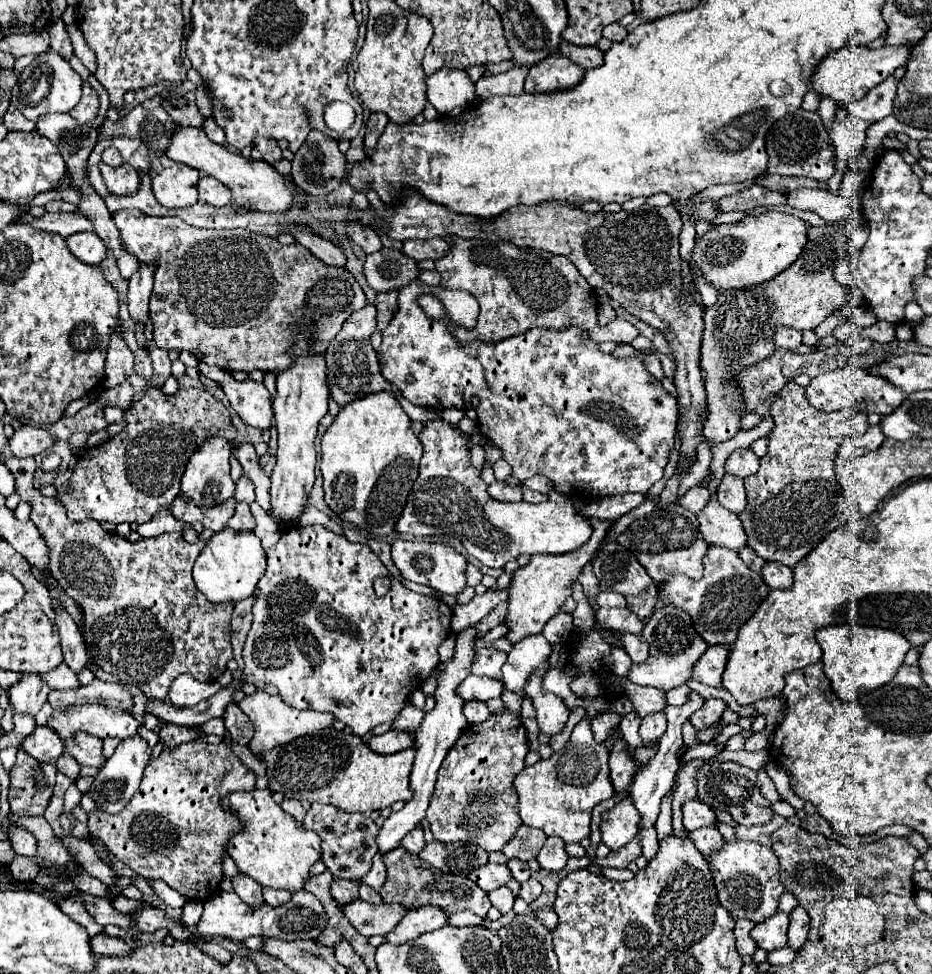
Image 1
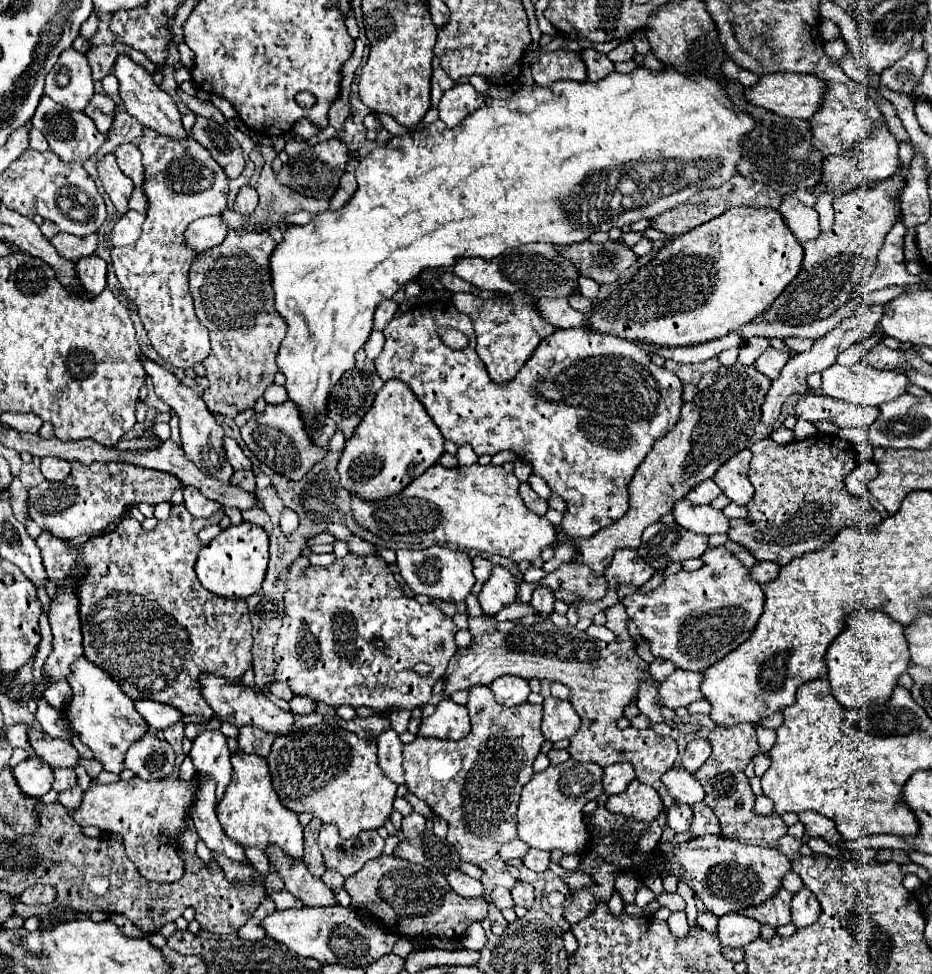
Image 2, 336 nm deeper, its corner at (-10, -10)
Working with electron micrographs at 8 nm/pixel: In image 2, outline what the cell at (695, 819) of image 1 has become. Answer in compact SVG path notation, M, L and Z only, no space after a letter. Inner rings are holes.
M671 767L661 775L663 785L667 787L669 795L673 795L679 803L699 803L703 801L703 787L699 785L699 781L693 777L693 773L679 769L679 767Z

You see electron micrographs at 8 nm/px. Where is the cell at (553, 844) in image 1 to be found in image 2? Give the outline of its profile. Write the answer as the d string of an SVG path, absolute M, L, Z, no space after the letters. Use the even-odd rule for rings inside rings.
M529 849L527 855L521 859L523 865L531 871L543 873L549 867L549 851L539 851L539 849Z

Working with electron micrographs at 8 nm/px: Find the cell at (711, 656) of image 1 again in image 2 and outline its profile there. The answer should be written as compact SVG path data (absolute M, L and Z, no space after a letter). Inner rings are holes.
M675 669L659 685L659 705L667 709L679 709L679 707L687 707L693 701L699 701L703 697L703 693L699 691L701 681L703 681L701 673Z

